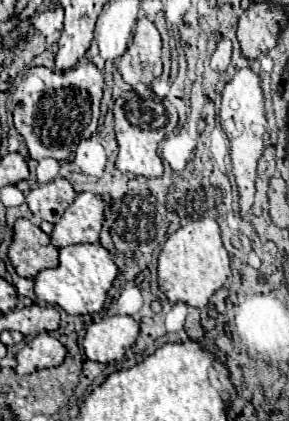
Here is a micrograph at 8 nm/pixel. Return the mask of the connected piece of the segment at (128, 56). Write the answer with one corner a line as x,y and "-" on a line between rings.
140,19
128,51
118,63
118,71
132,87
136,83
150,85
162,73
162,37
150,19

